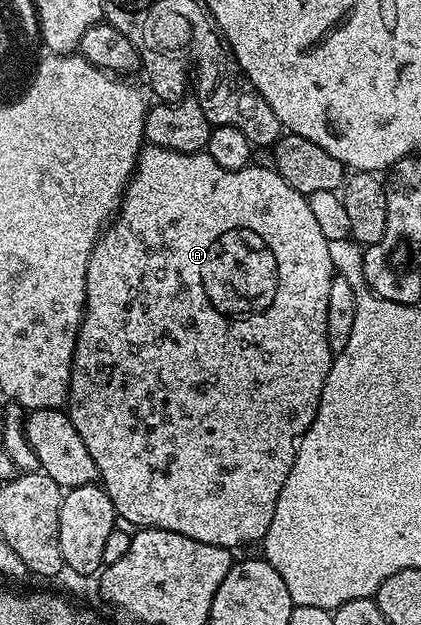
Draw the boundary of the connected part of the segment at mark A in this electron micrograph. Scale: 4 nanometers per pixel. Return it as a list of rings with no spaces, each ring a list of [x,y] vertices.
[[[149,144],[143,145],[138,154],[138,162],[134,165],[134,174],[126,185],[126,192],[122,195],[122,204],[118,213],[103,230],[98,243],[94,246],[92,256],[88,260],[88,272],[86,273],[86,308],[82,311],[82,327],[78,330],[78,339],[74,349],[72,360],[72,372],[70,373],[70,397],[68,399],[68,413],[76,432],[80,432],[80,440],[84,440],[84,448],[96,460],[96,468],[100,485],[106,495],[112,500],[115,515],[126,522],[131,522],[134,528],[149,528],[151,530],[167,530],[168,532],[180,532],[180,536],[188,536],[192,540],[200,540],[204,544],[216,544],[227,548],[234,546],[246,546],[249,542],[261,543],[262,537],[268,532],[268,524],[272,524],[272,512],[274,502],[280,496],[280,488],[284,488],[284,480],[288,480],[288,472],[292,472],[292,464],[296,460],[298,441],[306,434],[306,429],[312,424],[312,420],[318,411],[320,396],[324,388],[324,380],[330,371],[332,351],[328,344],[328,291],[332,288],[334,279],[334,265],[332,256],[328,256],[329,240],[320,232],[316,219],[312,217],[312,208],[307,195],[301,194],[295,188],[290,187],[269,165],[257,166],[251,164],[239,170],[220,168],[212,156],[205,152],[201,154],[185,154],[168,148],[160,148]]]

